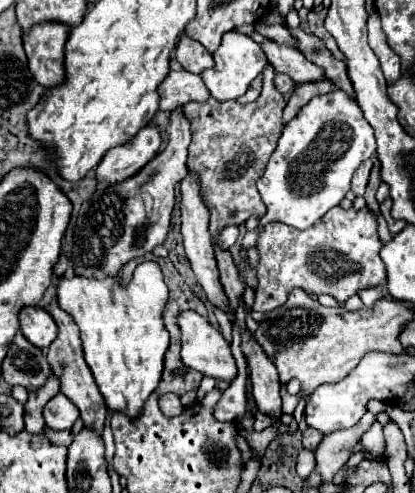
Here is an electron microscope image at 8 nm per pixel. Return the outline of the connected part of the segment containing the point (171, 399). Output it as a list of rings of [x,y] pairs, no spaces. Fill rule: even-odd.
[[[164,394],[158,400],[160,400],[160,410],[166,416],[178,416],[184,410],[184,406],[182,406],[182,402],[180,402],[180,398],[176,394]]]

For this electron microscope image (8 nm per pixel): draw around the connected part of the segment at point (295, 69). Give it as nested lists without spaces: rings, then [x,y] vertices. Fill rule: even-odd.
[[[264,42],[262,50],[266,52],[268,62],[274,66],[276,72],[288,74],[294,82],[320,82],[326,80],[326,74],[320,66],[306,60],[306,56],[290,46],[278,46],[276,42]]]

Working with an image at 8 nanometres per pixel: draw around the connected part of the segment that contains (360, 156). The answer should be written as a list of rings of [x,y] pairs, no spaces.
[[[332,90],[330,94],[312,98],[298,116],[284,126],[278,146],[256,184],[268,208],[259,220],[260,225],[282,222],[298,230],[308,230],[330,208],[344,200],[350,190],[352,174],[360,162],[372,158],[374,152],[374,130],[346,92]]]

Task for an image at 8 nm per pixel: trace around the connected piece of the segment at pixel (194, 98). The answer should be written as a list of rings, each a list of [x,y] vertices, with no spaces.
[[[172,70],[158,86],[160,110],[174,110],[186,102],[208,102],[210,92],[206,90],[200,76],[188,70]]]

